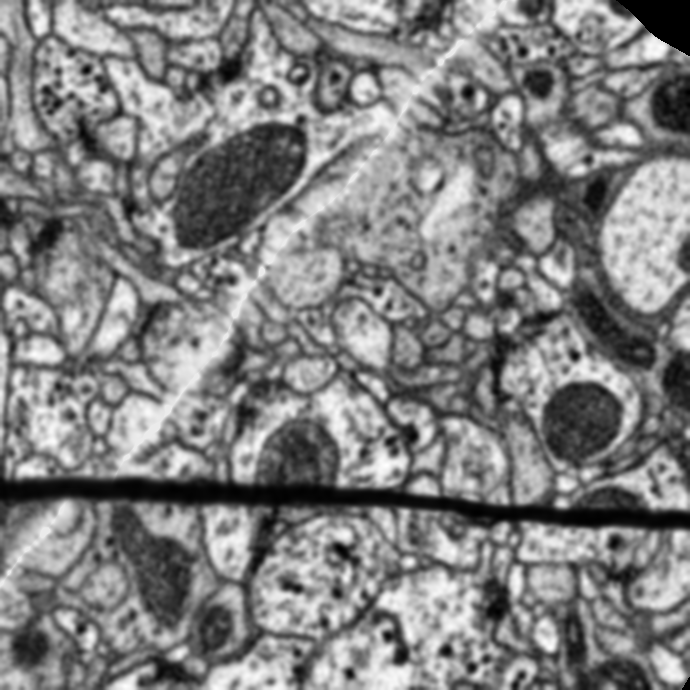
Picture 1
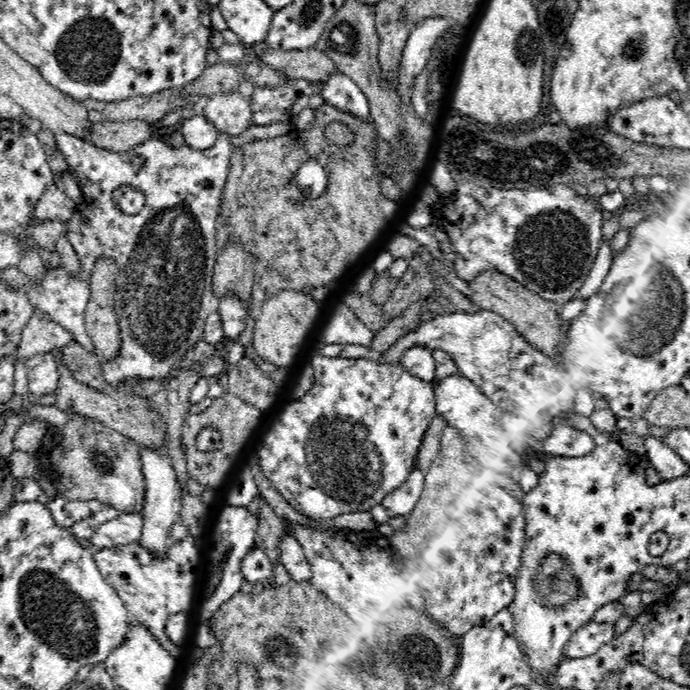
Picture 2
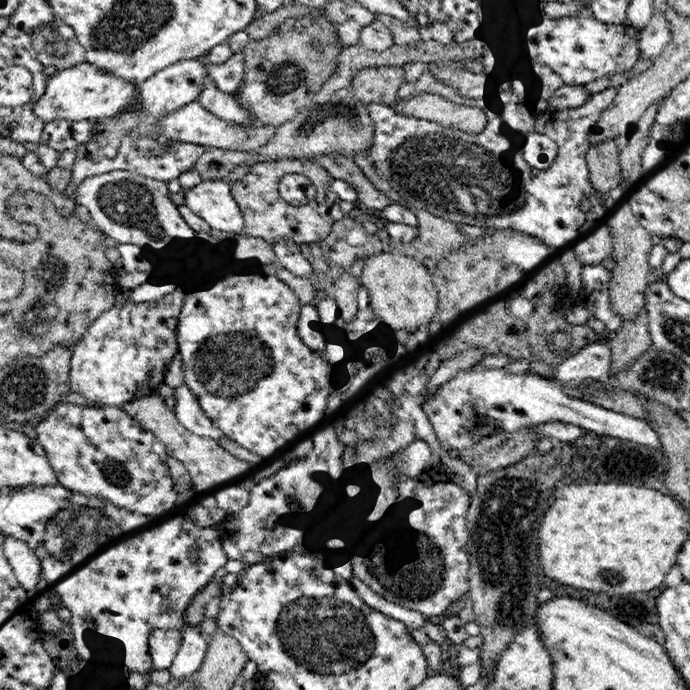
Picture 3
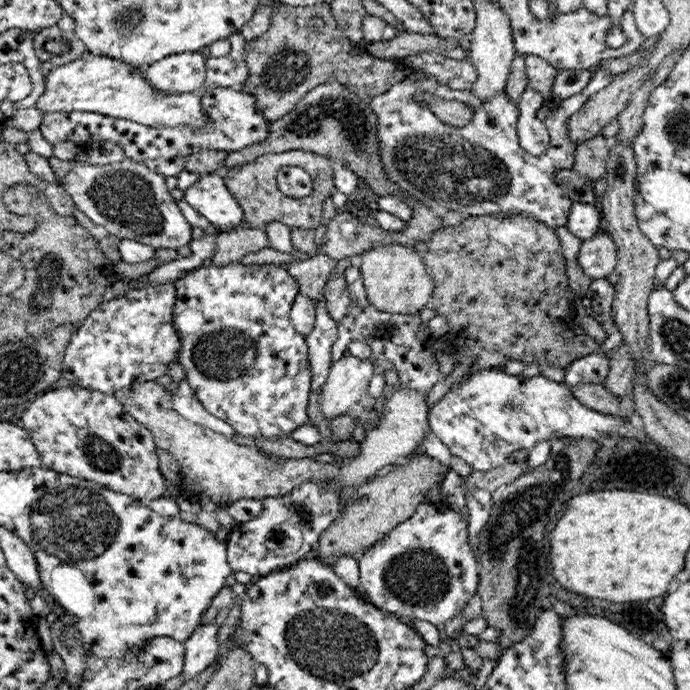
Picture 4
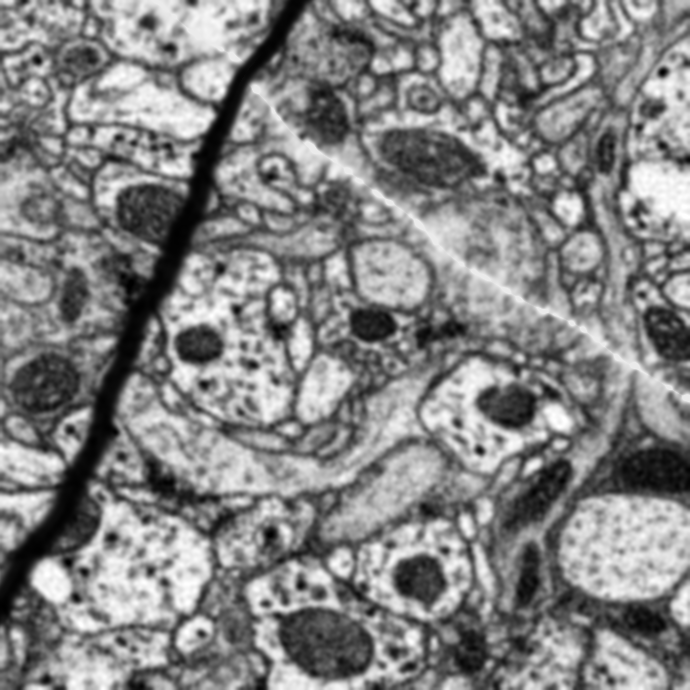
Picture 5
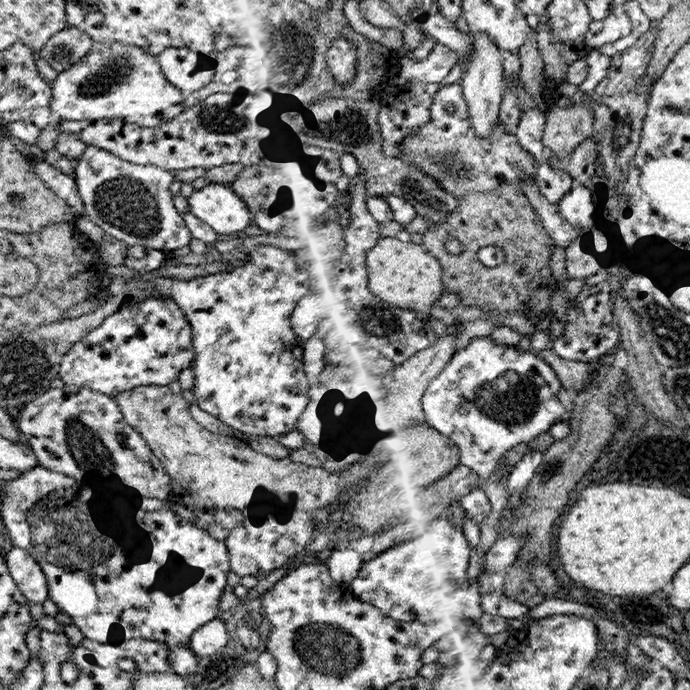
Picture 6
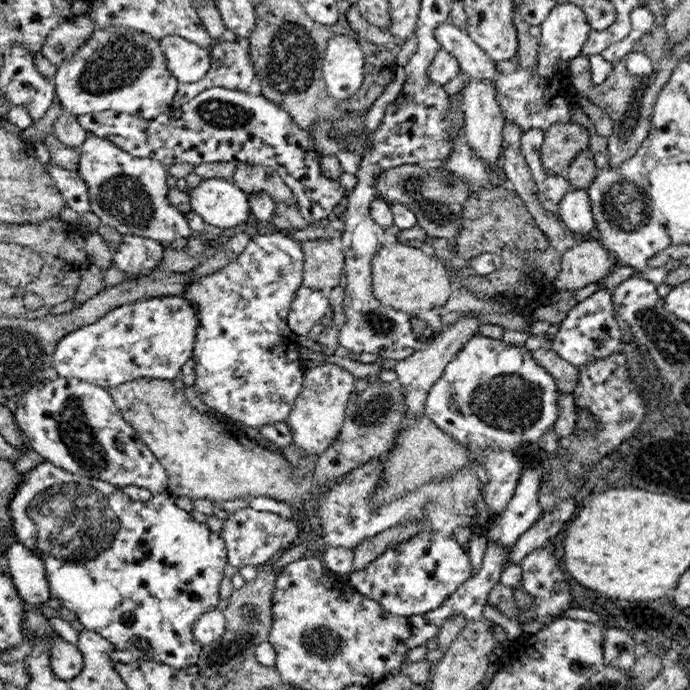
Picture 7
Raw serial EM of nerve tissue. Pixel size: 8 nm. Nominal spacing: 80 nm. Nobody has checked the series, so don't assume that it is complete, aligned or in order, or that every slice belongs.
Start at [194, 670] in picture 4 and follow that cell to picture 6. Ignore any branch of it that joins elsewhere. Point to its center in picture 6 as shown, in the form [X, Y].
[212, 639]

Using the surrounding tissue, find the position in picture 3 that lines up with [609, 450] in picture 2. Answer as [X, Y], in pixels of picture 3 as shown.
[186, 586]

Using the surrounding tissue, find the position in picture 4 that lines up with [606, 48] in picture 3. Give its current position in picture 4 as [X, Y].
[598, 37]

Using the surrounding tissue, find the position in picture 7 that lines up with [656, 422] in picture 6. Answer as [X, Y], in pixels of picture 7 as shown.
[658, 428]

